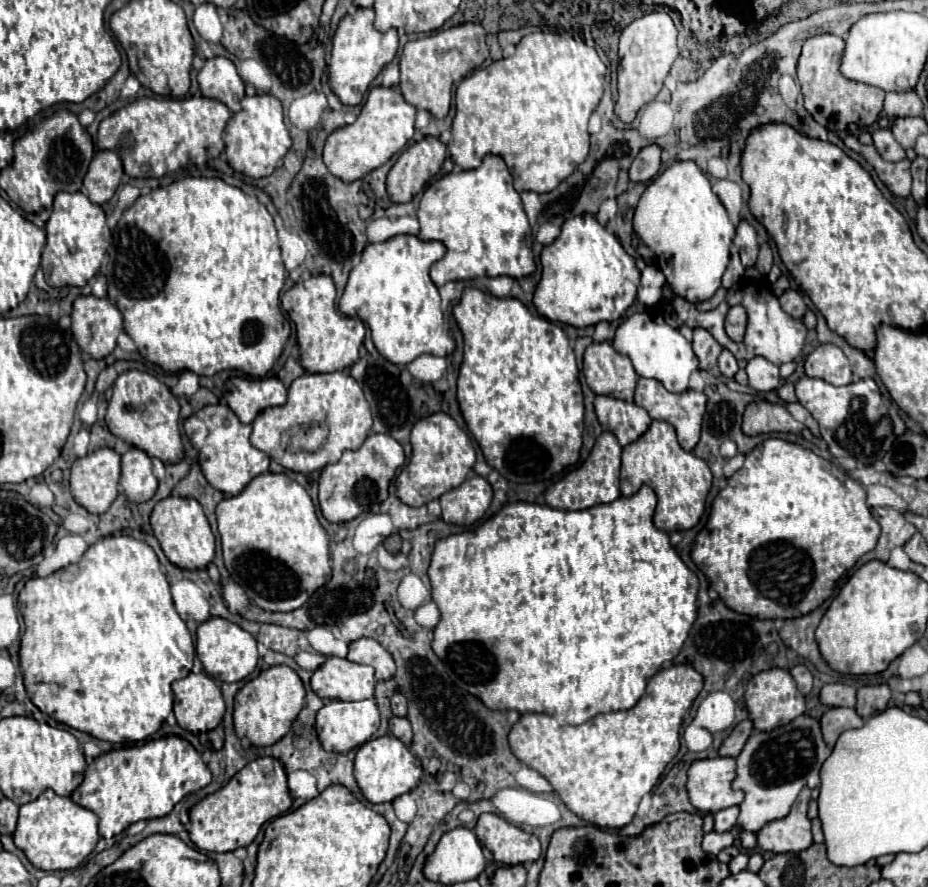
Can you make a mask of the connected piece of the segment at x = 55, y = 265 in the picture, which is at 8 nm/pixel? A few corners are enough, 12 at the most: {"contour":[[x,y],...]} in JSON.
{"contour":[[59,192],[45,224],[51,286],[85,286],[111,242],[105,212]]}

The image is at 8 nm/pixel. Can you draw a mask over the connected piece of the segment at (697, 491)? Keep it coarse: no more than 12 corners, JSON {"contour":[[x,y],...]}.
{"contour":[[653,420],[623,448],[621,494],[657,494],[653,524],[689,530],[705,510],[709,466]]}

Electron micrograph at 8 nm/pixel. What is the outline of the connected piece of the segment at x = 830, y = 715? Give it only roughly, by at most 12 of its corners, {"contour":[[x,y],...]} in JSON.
{"contour":[[829,708],[821,730],[829,748],[843,730],[861,728],[853,708]]}

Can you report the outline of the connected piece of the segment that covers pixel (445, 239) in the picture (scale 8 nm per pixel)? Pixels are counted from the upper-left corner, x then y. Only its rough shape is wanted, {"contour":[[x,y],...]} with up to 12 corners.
{"contour":[[501,156],[427,186],[431,280],[523,278],[533,234]]}

